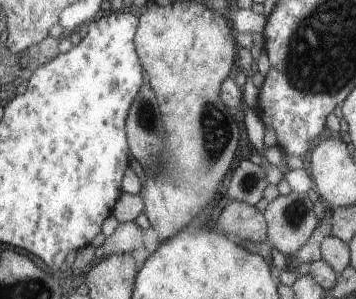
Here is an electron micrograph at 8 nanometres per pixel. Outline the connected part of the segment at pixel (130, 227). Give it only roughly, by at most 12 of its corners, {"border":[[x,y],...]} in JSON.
{"border":[[134,222],[119,223],[92,265],[105,257],[143,248],[143,230]]}

